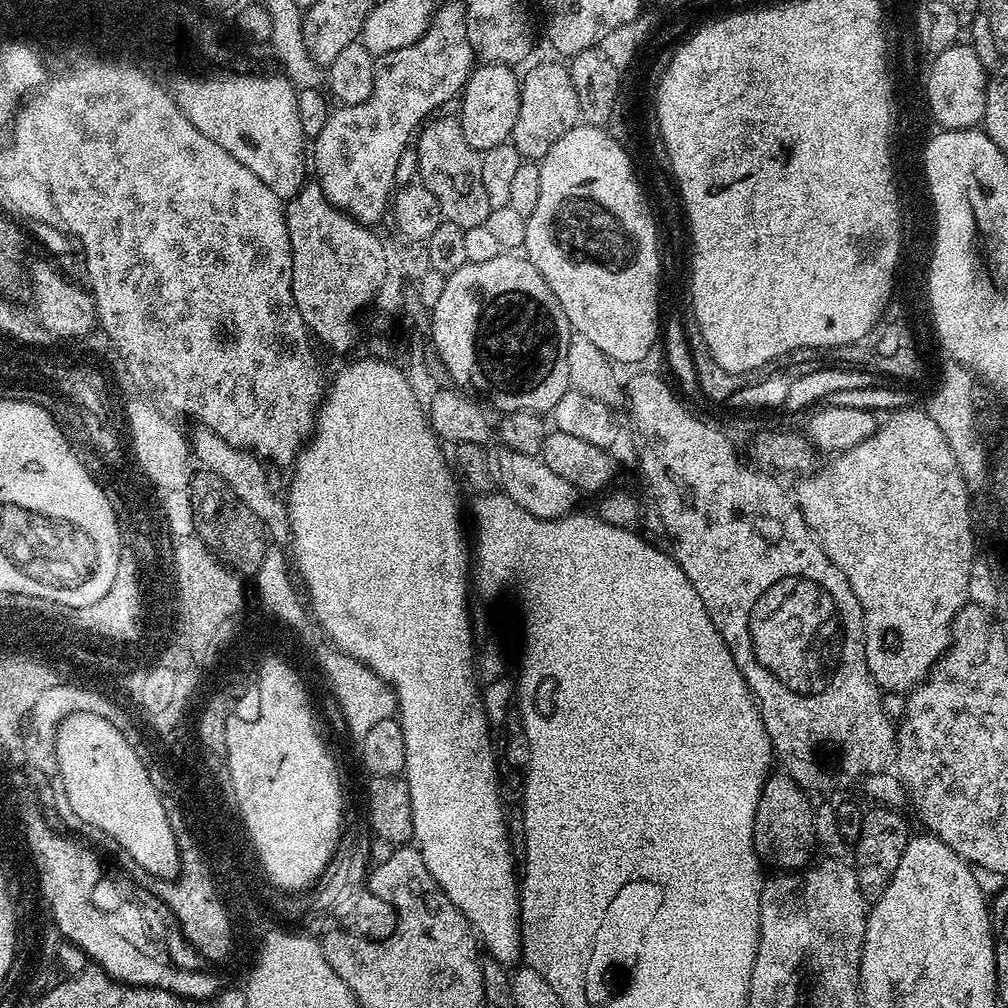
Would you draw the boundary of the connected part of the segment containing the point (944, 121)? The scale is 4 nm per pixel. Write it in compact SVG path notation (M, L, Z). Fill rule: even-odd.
M957 42L946 50L935 53L931 57L932 65L928 68L928 108L934 119L940 123L941 129L974 128L983 121L986 114L986 86L990 79L989 73L978 62L978 54L974 54L971 43Z

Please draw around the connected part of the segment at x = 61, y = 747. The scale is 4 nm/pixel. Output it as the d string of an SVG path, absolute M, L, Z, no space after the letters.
M72 713L57 726L59 778L74 814L78 814L82 822L106 830L150 875L158 880L173 880L180 875L179 846L167 820L164 796L159 787L152 785L152 776L131 743L133 741L106 718Z

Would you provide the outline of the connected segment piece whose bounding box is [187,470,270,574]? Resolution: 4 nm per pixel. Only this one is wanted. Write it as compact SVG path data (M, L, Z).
M205 470L197 471L187 490L189 502L192 504L192 526L199 540L217 556L227 561L237 560L241 574L256 573L258 566L262 566L266 550L270 547L263 522L218 474Z

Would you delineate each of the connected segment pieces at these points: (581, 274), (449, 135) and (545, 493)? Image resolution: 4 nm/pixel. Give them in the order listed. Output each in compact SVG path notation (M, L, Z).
M579 123L566 130L539 161L542 194L534 214L526 217L523 255L542 274L546 286L558 298L568 324L577 336L590 338L602 354L617 365L644 360L658 344L656 337L656 232L648 220L644 196L632 180L632 168L624 160L618 142L595 124Z
M445 114L429 119L419 129L414 140L416 164L420 167L419 179L438 198L441 217L462 229L482 226L488 223L493 208L486 202L486 186L482 182L481 153L477 152L462 130L459 119L452 120Z
M503 444L497 447L492 452L496 485L512 502L518 503L518 506L527 513L534 514L539 520L556 520L558 517L571 515L577 509L575 506L580 498L579 489L550 470L538 456L516 452Z

